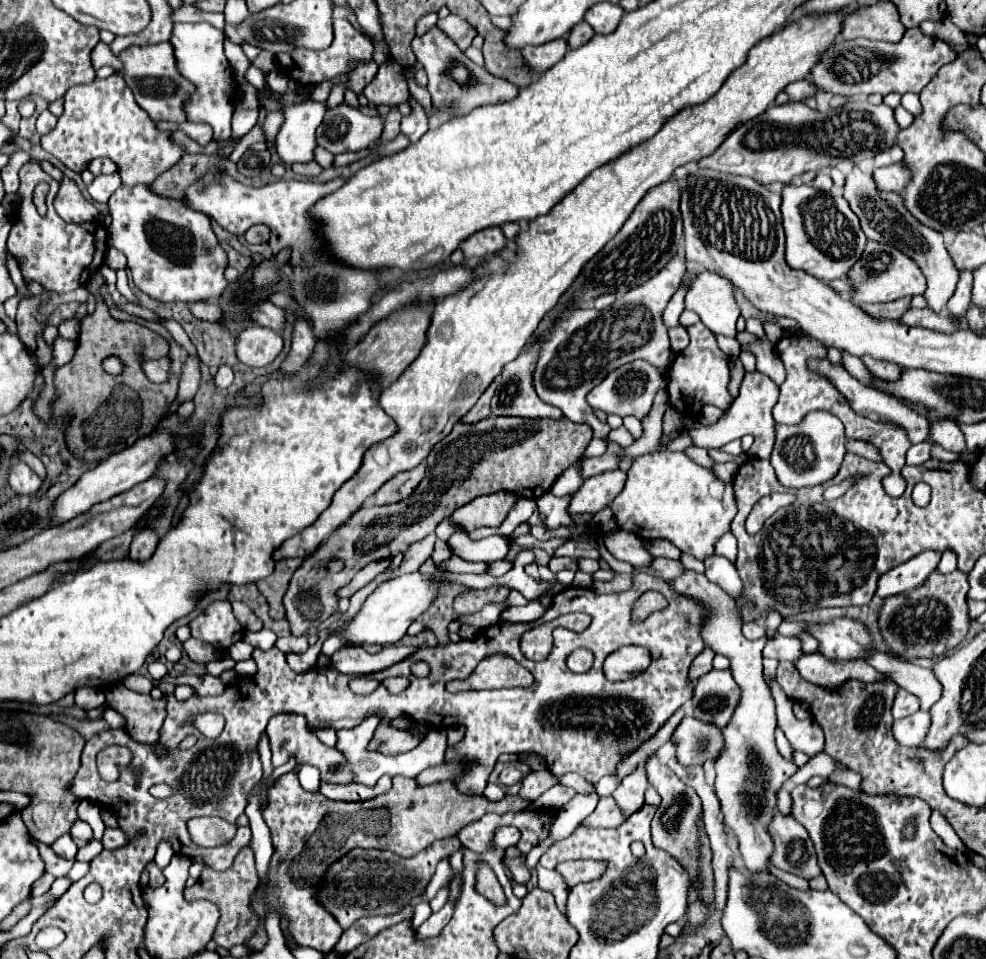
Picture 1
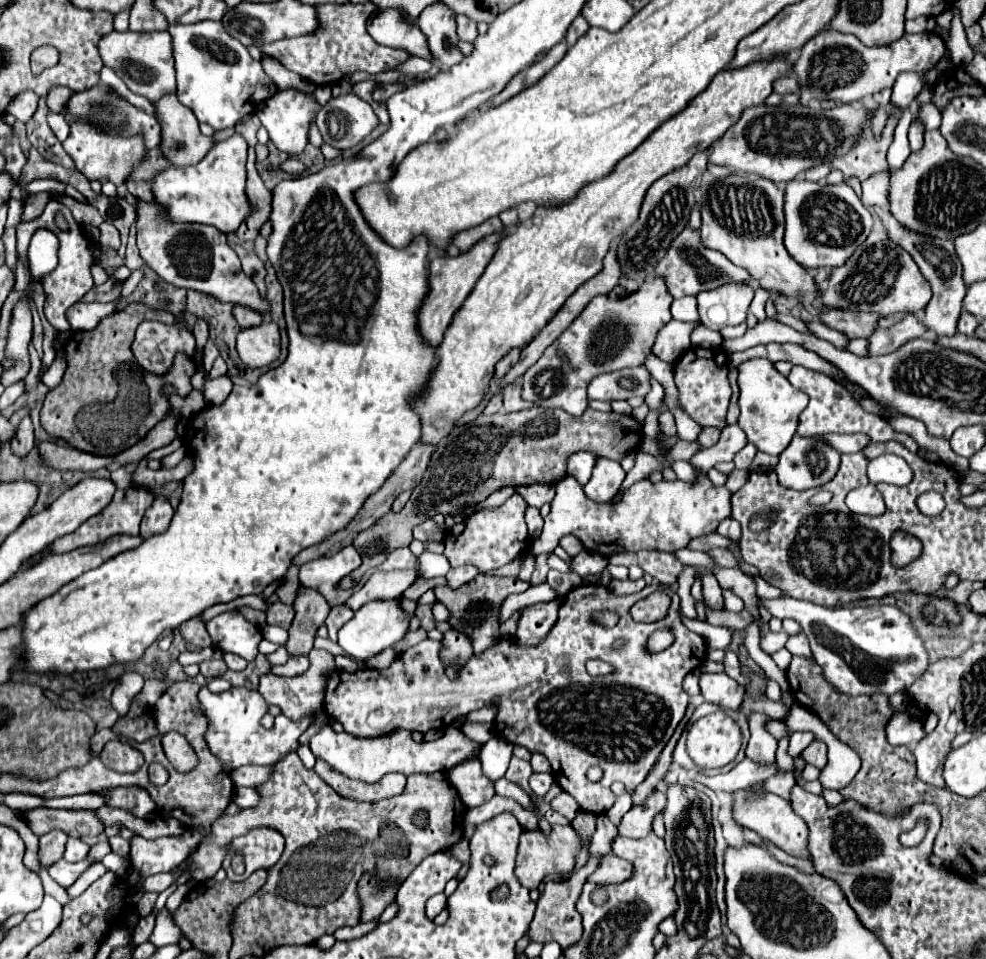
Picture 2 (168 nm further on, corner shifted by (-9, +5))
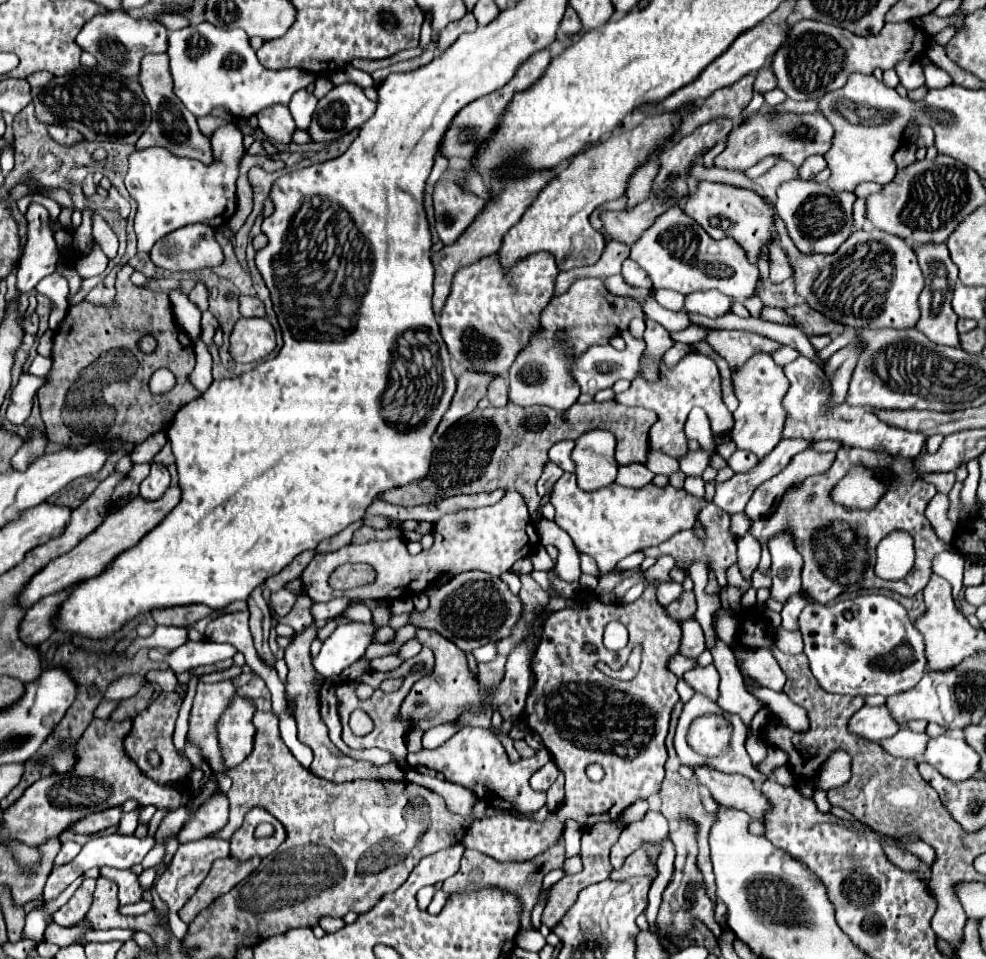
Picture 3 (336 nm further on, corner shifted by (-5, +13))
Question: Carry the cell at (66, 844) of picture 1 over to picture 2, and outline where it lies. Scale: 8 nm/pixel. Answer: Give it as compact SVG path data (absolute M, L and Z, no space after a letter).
M70 837L68 843L66 843L64 859L66 859L66 861L80 861L80 859L84 859L84 857L88 855L88 851L90 851L90 847L88 847L82 839Z

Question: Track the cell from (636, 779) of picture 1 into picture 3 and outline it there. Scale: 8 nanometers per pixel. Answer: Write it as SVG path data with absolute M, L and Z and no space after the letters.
M648 811L640 821L626 825L620 833L618 843L612 847L612 853L610 853L610 861L612 861L614 869L622 867L624 859L632 851L636 851L642 843L654 841L660 845L660 841L666 835L668 835L668 821L660 811Z

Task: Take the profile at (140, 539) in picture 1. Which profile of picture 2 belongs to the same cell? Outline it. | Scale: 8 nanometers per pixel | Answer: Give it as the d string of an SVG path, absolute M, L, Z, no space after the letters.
M156 495L154 505L150 505L150 509L146 511L146 515L142 519L142 525L140 525L142 537L148 539L150 535L166 531L166 527L170 525L172 515L174 515L174 511L170 507L170 501L166 497L162 497L162 495Z

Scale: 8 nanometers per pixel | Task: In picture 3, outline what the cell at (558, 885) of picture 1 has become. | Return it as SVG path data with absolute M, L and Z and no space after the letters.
M559 774L557 780L546 792L547 794L547 807L550 812L554 811L563 803L564 799L564 782L565 777L563 774Z

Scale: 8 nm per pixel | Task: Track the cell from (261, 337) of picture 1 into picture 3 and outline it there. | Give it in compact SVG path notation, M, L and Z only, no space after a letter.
M241 317L230 335L230 355L238 363L252 363L268 357L276 347L274 329L266 317Z

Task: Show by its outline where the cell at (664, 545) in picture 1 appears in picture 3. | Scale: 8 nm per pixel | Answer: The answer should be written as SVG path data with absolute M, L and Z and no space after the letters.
M744 513L730 517L730 535L734 539L740 539L746 533L746 529L748 529L748 517Z

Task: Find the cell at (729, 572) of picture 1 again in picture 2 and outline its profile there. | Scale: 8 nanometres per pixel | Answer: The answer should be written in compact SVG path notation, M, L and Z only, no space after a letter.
M758 599L774 617L792 617L800 623L802 631L806 633L810 641L810 649L814 655L814 661L820 665L824 679L838 689L844 695L874 695L874 693L886 693L894 695L898 691L908 689L916 679L926 673L930 665L928 651L924 647L924 641L920 639L916 627L912 625L910 617L900 611L894 605L872 605L872 607L822 607L810 601L798 601L798 599L772 599L762 601Z

